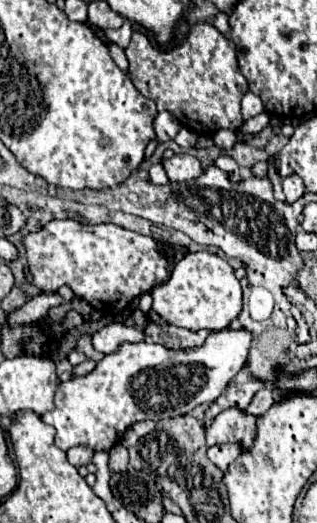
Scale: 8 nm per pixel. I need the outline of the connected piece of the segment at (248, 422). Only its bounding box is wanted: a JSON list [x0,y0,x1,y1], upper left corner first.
[206,409,256,447]

